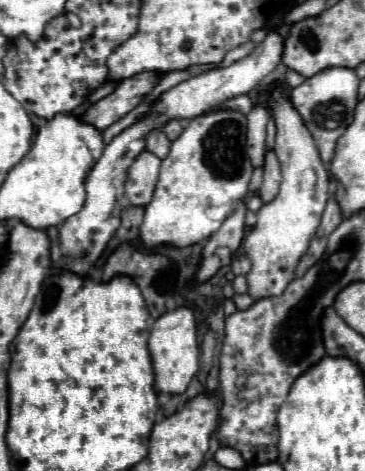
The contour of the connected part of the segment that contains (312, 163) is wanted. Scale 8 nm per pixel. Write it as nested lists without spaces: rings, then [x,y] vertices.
[[[279,81],[271,83],[267,105],[277,125],[275,155],[281,163],[283,181],[277,197],[257,211],[257,223],[247,231],[247,237],[243,241],[245,255],[253,265],[247,273],[249,295],[255,299],[279,295],[293,281],[295,267],[309,249],[309,243],[321,223],[321,215],[329,199],[327,167],[319,157],[313,135],[309,133],[301,115],[289,99],[289,89]]]

